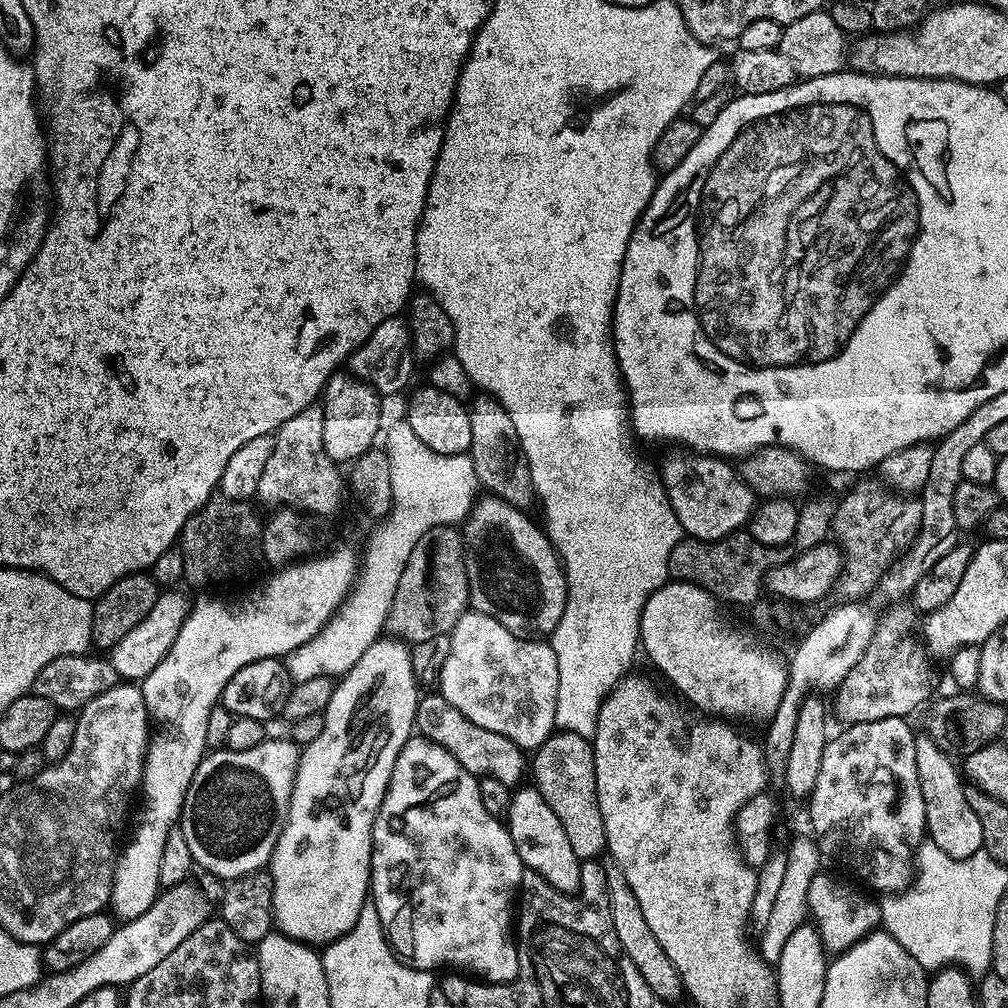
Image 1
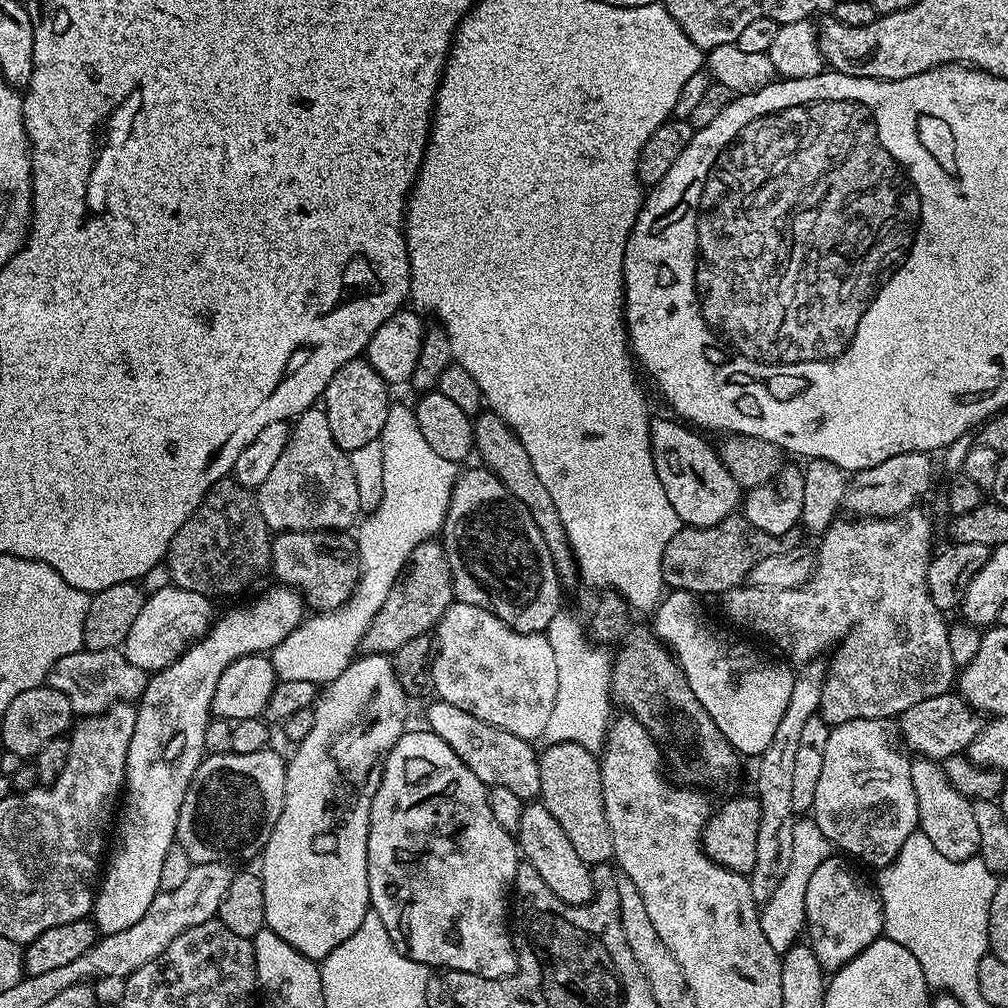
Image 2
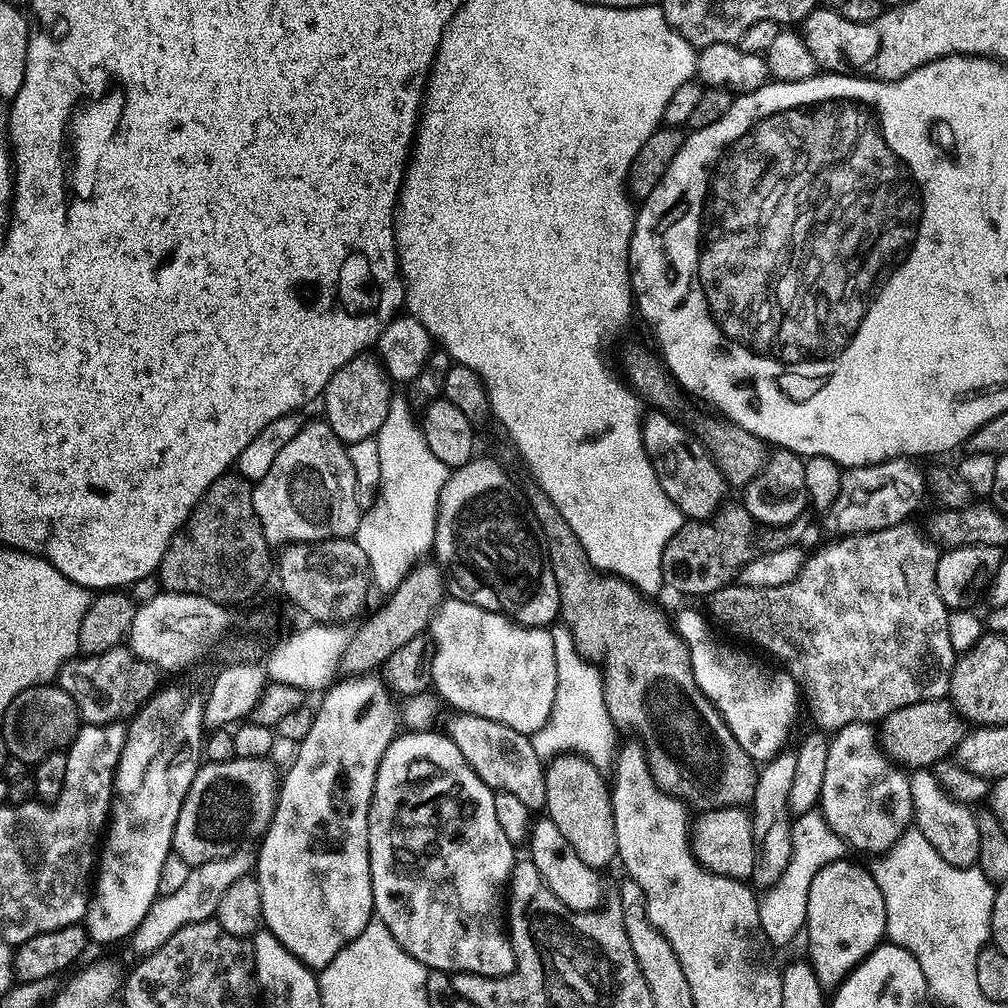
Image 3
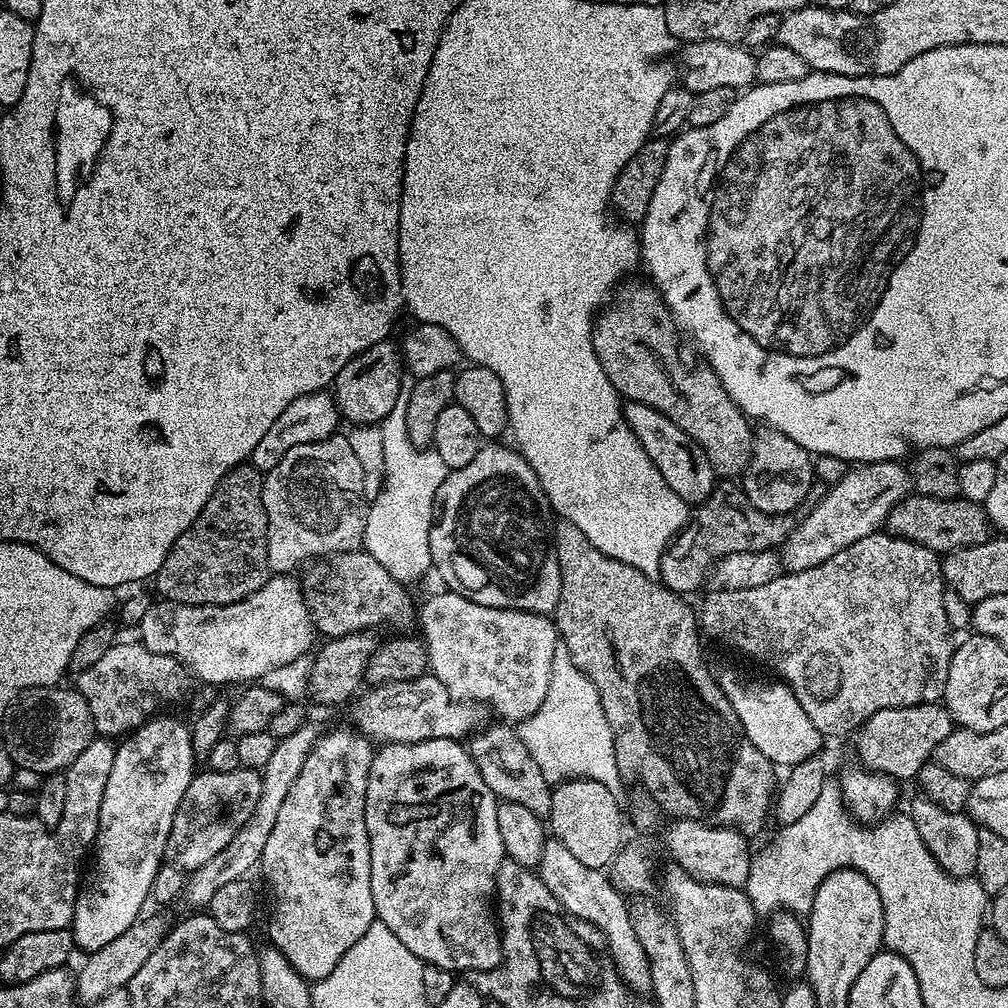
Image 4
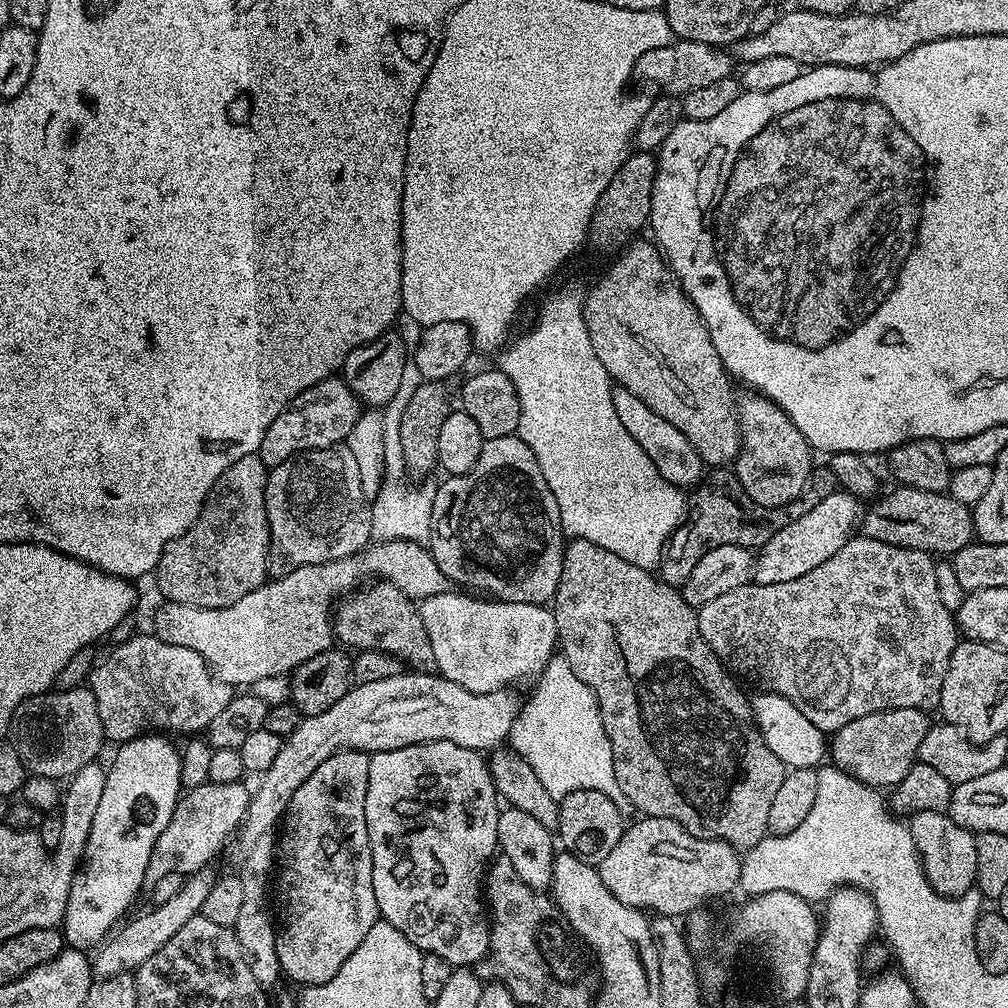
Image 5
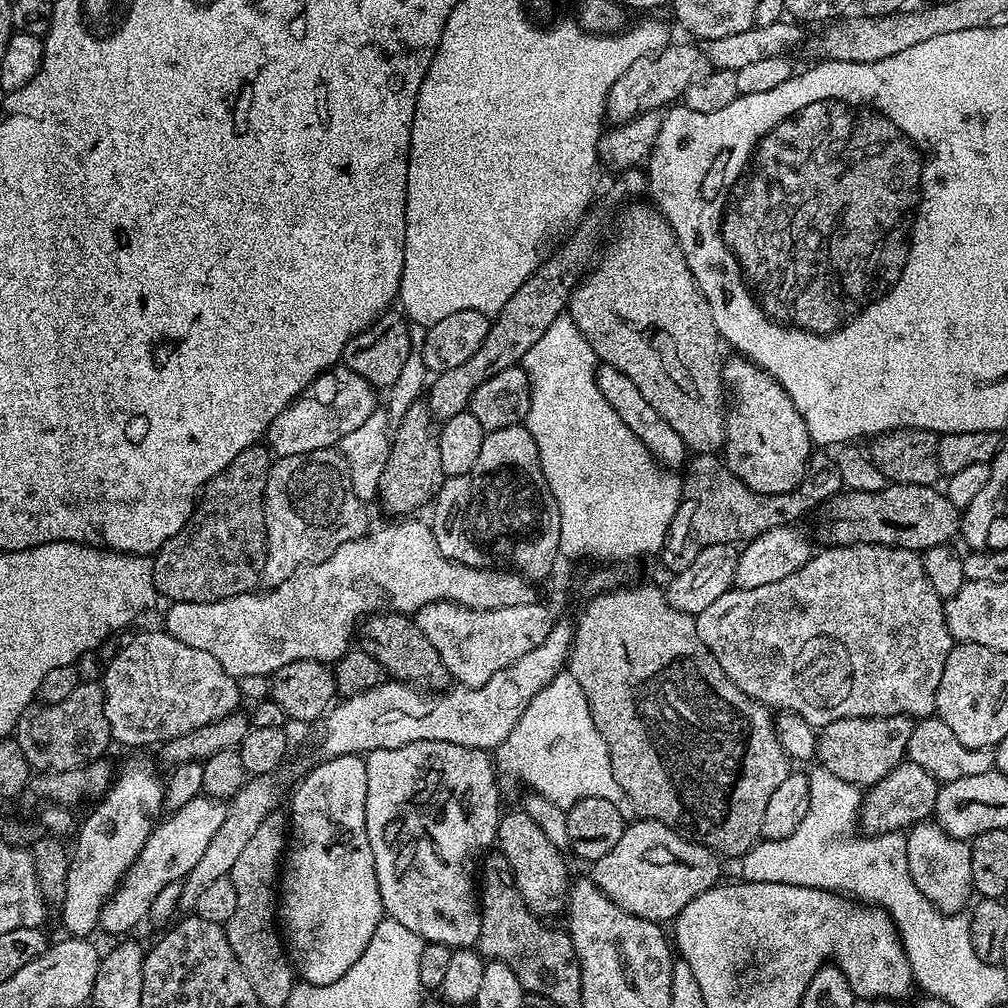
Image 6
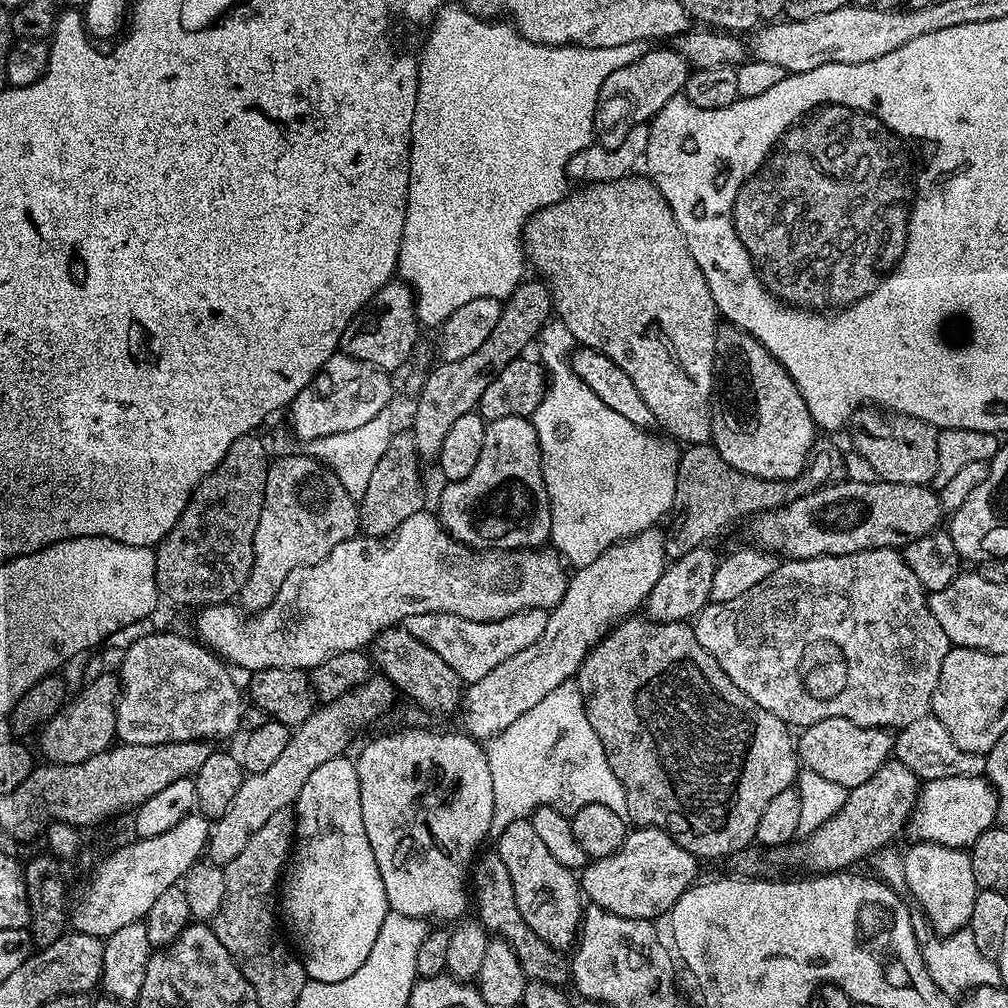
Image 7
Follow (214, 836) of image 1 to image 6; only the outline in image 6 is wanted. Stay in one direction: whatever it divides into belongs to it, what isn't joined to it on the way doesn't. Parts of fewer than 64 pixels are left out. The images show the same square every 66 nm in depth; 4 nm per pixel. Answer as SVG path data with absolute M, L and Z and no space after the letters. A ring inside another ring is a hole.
M201 794L186 802L186 806L176 812L165 815L153 828L150 838L146 838L146 846L121 880L116 893L104 901L99 927L116 936L112 938L120 938L131 933L128 931L135 924L145 923L150 906L154 906L154 898L158 898L158 893L170 886L170 882L183 881L190 870L194 870L195 864L202 859L206 846L210 846L214 834L221 829L222 822L226 822L227 813L228 805L225 801L213 800L212 797Z

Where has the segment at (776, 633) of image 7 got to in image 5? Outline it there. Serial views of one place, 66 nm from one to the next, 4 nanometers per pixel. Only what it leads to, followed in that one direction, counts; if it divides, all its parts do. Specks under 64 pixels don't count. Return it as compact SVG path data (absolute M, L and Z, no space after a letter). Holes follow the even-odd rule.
M856 534L846 542L846 546L842 546L842 550L838 550L838 554L834 554L834 558L826 558L822 566L814 566L814 570L802 574L802 578L773 584L749 582L738 586L738 590L730 590L730 594L722 594L722 598L714 598L714 602L706 602L697 611L698 626L702 638L721 664L733 673L745 672L748 676L756 676L757 682L764 684L760 686L767 691L790 698L790 702L794 702L794 706L798 706L798 710L802 710L802 714L806 714L806 718L810 718L810 722L814 722L814 726L818 726L818 730L825 734L834 734L839 728L846 726L846 722L854 722L854 718L862 718L865 714L895 708L932 710L940 703L942 682L946 678L950 658L958 643L958 625L953 613L942 606L942 597L938 594L936 566L937 561L927 552L878 542L869 536Z

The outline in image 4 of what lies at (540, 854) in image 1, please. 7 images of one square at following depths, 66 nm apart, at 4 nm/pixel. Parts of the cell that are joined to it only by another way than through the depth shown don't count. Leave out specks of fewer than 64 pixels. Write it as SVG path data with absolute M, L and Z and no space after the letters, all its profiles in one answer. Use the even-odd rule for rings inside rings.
M555 838L545 839L538 871L542 882L546 882L546 890L550 890L550 894L562 902L567 912L602 930L604 941L608 943L607 953L629 989L637 994L651 993L650 962L642 950L642 942L638 942L638 934L634 934L634 925L630 923L625 893L601 869L586 866L574 858L574 853Z

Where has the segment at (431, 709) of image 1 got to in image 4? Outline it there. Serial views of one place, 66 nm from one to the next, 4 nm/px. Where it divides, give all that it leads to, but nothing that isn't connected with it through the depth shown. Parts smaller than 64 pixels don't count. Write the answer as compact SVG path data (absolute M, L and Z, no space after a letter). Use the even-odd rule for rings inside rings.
M489 723L467 741L466 747L478 766L478 774L482 774L497 801L518 802L518 806L526 806L526 810L531 810L534 815L547 818L552 805L553 785L542 778L542 770L538 770L538 762L530 758L530 750L526 750L526 742L522 742L519 731L507 723L496 723L500 724Z

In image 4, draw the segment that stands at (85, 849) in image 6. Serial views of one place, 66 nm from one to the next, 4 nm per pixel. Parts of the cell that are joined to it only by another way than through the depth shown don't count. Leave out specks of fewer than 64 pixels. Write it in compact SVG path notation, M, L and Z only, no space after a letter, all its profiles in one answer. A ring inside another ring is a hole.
M168 714L153 716L116 744L114 766L110 766L110 778L106 778L106 794L102 794L102 810L94 841L96 873L92 876L92 884L85 883L81 887L70 925L73 945L79 951L81 948L81 953L102 950L102 946L114 942L118 934L126 934L132 923L141 919L144 903L149 903L152 894L154 874L158 874L165 859L176 811L182 802L182 794L186 794L186 786L190 786L198 761L192 745L191 727L176 716L164 715Z

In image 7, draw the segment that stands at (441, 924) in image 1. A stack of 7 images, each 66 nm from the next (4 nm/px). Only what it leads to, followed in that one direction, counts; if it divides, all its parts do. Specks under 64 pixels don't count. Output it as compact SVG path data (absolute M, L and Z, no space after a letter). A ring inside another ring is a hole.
M408 728L405 732L392 732L389 736L380 736L377 740L370 741L361 750L360 757L355 757L354 763L358 770L358 782L362 794L362 826L366 826L366 838L370 838L370 846L374 850L374 862L378 862L378 870L382 874L382 886L386 886L389 909L398 914L427 918L432 922L459 921L467 913L464 911L467 908L469 911L470 908L470 896L466 891L470 884L470 869L481 851L480 843L486 838L489 839L494 818L494 782L490 779L490 762L485 745L460 730L431 732L428 728Z

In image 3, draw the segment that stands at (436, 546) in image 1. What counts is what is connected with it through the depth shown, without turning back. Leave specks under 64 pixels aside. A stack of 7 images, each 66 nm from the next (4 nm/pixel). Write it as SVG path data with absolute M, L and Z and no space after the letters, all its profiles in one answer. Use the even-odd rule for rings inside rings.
M428 562L419 563L414 567L403 582L390 592L387 597L389 600L369 620L361 619L355 625L356 633L347 637L342 657L343 671L348 671L349 677L375 673L386 662L386 658L394 654L394 650L406 646L410 638L425 635L436 608L446 596L446 577L443 571L435 563L426 563Z

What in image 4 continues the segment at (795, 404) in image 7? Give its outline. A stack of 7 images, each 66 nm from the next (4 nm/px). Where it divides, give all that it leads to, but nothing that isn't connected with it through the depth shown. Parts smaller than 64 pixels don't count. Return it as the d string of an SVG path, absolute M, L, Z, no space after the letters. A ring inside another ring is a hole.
M761 427L755 433L752 442L752 457L742 473L742 487L746 498L750 498L750 502L755 508L771 516L781 516L787 512L795 513L796 507L808 500L808 492L813 486L813 459L813 453L798 446L798 442L794 442L794 438L786 438L786 434L782 434L776 428Z

